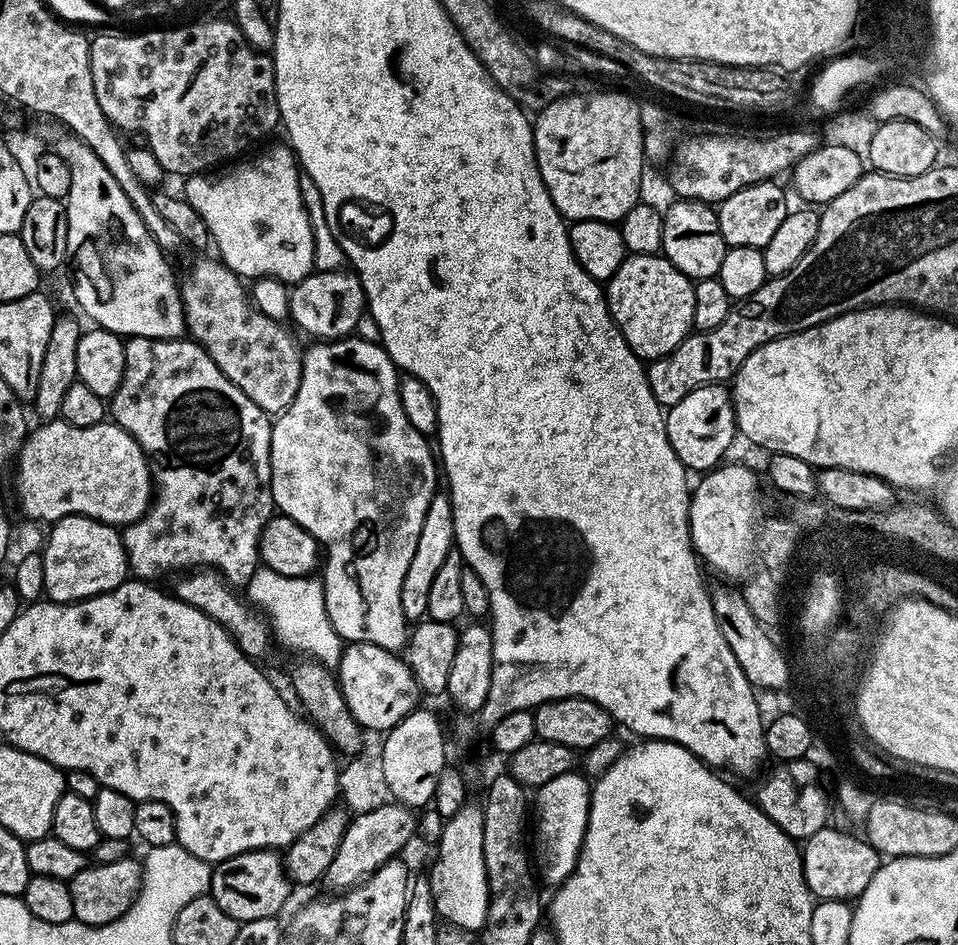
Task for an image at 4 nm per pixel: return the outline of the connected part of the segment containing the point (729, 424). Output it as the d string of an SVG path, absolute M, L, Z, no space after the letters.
M719 383L707 384L688 392L682 402L667 409L664 425L670 446L674 446L674 454L678 454L685 469L693 473L707 473L725 459L723 456L727 454L732 439L737 439L738 436L731 391L723 383Z

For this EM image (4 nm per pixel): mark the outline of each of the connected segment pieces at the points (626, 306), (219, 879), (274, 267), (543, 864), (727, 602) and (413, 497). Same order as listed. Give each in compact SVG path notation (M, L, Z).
M629 255L606 282L606 299L612 320L641 361L670 354L693 331L695 283L663 255Z
M259 848L226 858L215 865L210 895L218 906L222 906L222 910L226 910L226 914L230 914L230 918L243 922L254 918L279 917L288 900L288 888L290 881L284 871L281 853L270 848Z
M291 147L272 148L249 164L237 163L233 172L225 176L197 174L183 181L182 195L198 210L202 222L206 222L211 243L216 244L219 259L241 278L267 278L278 280L285 286L296 284L312 275L314 265L314 238L308 211L304 208L300 193L301 169Z
M576 770L558 774L558 778L550 778L550 782L535 789L534 796L536 796L534 868L543 883L545 880L546 883L552 884L551 886L559 886L566 878L570 878L580 857L592 801L590 780Z
M724 586L728 588L714 588L711 593L712 597L712 609L715 614L715 621L718 622L718 628L722 631L722 638L726 640L726 644L730 650L734 653L734 658L737 659L738 664L742 668L742 672L746 674L747 680L752 684L753 687L763 690L782 690L788 684L792 682L792 666L789 659L786 660L783 652L779 646L772 640L771 634L765 627L761 626L759 621L754 618L752 610L746 600L743 598L742 593L739 589L732 589L732 586Z
M345 338L343 340L330 340L327 342L312 342L309 348L307 345L303 349L303 353L302 382L298 386L298 394L294 394L294 402L290 402L288 409L275 417L272 426L272 449L270 450L270 462L272 463L272 502L283 515L289 516L294 522L298 522L298 526L305 528L316 539L323 555L324 552L328 555L328 561L325 564L323 561L322 564L322 572L324 568L324 576L322 575L324 601L326 602L326 610L328 611L330 622L334 626L334 630L339 634L341 641L353 644L373 644L374 646L382 646L387 652L399 653L406 644L406 621L402 614L402 578L406 578L406 569L410 567L410 558L414 558L414 549L418 546L418 534L422 534L422 518L426 518L426 510L430 506L434 493L437 491L436 472L438 476L438 460L434 455L433 449L432 452L428 449L429 441L426 437L418 430L414 430L414 426L410 426L410 418L406 418L406 414L402 410L402 402L400 401L400 376L398 375L398 369L380 344L371 344L359 338Z

